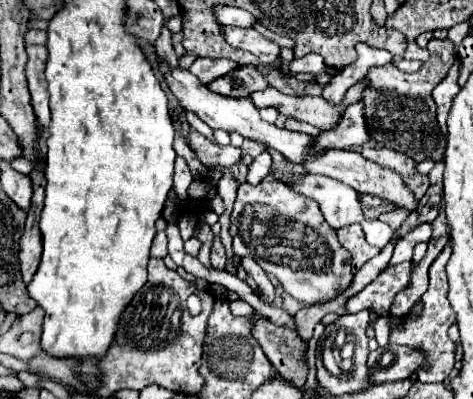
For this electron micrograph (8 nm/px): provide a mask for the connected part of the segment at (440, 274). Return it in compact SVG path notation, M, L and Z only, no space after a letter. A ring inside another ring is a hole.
M446 245L442 249L442 253L436 257L436 261L430 267L430 287L424 293L422 301L424 301L424 313L422 317L408 317L404 323L404 329L400 333L392 331L392 343L396 345L410 345L414 349L422 349L428 355L430 361L430 369L428 371L420 371L418 373L418 381L420 383L436 383L436 381L444 381L448 377L448 373L452 371L454 363L456 363L456 343L448 337L448 327L456 321L454 319L454 311L446 299L448 295L448 281L446 281L446 263L450 259L452 247ZM420 323L420 325L418 325Z

